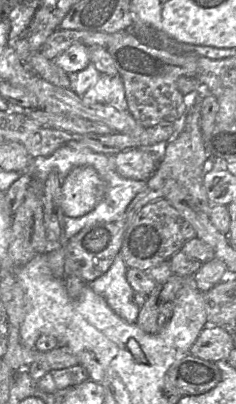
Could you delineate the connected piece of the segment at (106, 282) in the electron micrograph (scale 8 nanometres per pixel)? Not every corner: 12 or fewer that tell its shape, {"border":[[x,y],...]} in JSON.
{"border":[[118,255],[89,285],[117,315],[135,323],[141,308]]}

